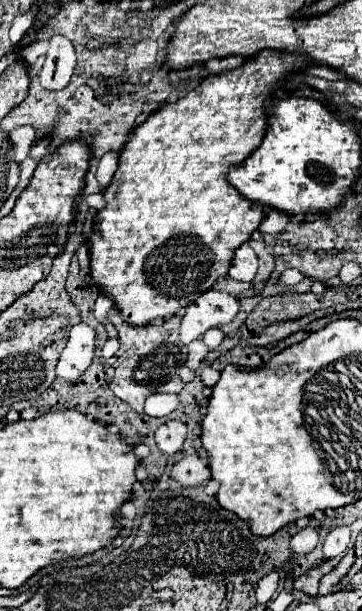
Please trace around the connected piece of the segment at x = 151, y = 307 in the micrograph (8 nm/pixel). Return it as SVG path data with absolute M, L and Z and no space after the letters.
M259 51L257 55L249 57L241 67L231 69L231 71L221 71L221 75L207 75L205 79L199 81L199 85L195 89L191 89L185 97L179 97L175 103L165 103L159 111L155 111L145 123L141 123L135 129L133 139L125 145L125 149L119 153L119 167L111 179L111 183L107 185L107 189L103 191L105 201L117 201L117 207L109 205L103 211L97 213L95 223L97 223L97 231L93 233L91 241L89 241L89 251L91 251L91 281L95 287L99 287L103 293L111 295L115 305L121 311L121 317L131 323L131 325L149 325L151 319L155 317L171 317L177 313L177 309L191 305L201 293L209 291L215 281L219 277L225 277L229 267L231 267L231 259L237 247L241 247L245 241L251 239L251 233L259 229L261 221L263 221L263 207L259 203L249 201L247 197L243 197L241 193L237 193L237 189L233 189L233 185L229 185L227 181L227 171L233 165L243 163L259 145L261 139L265 137L267 131L267 109L265 105L271 101L273 91L283 83L283 79L287 79L289 75L303 71L307 67L311 67L313 63L299 53L281 53L281 51Z

